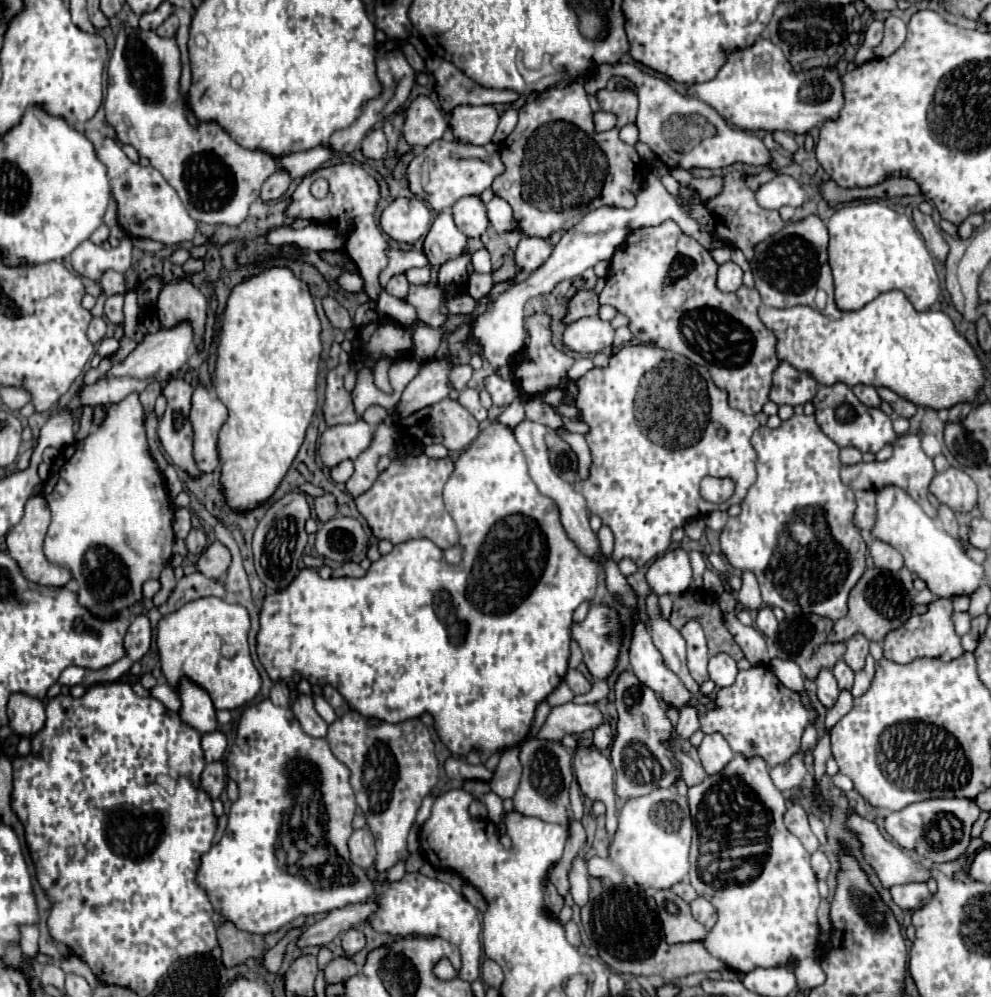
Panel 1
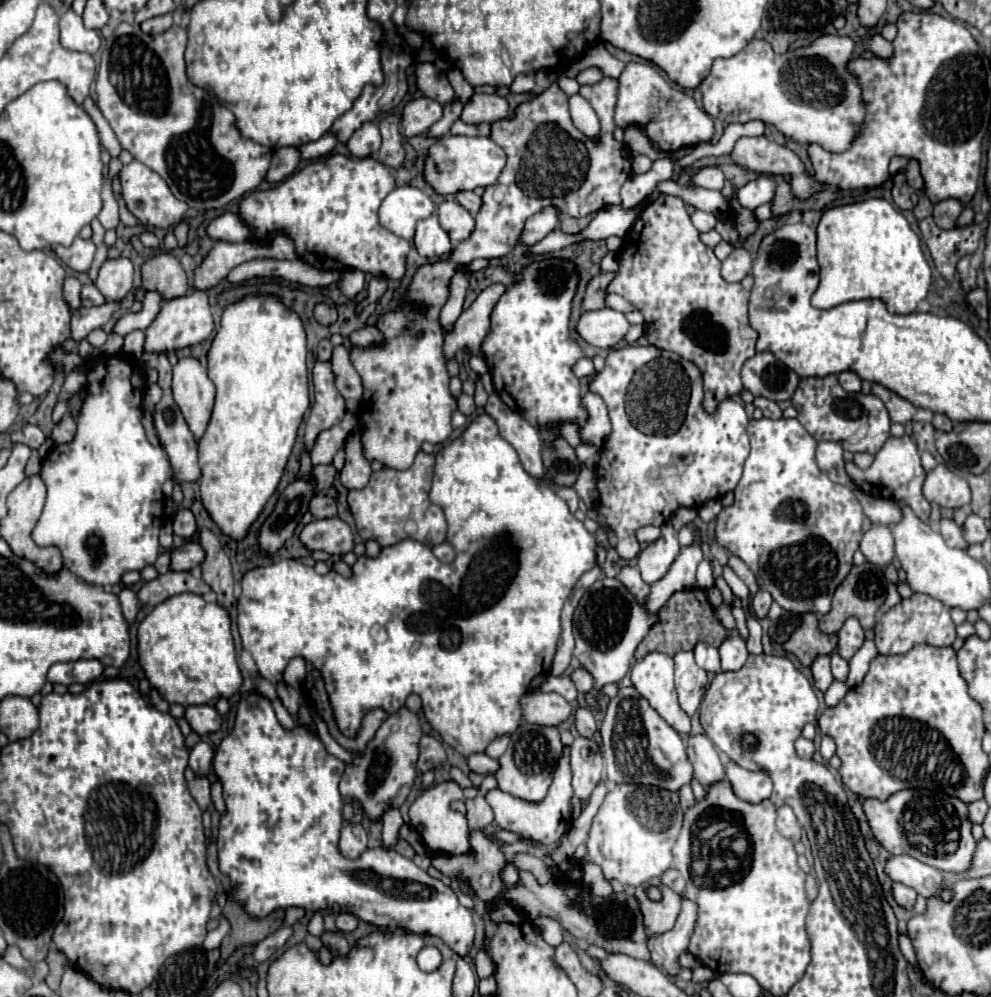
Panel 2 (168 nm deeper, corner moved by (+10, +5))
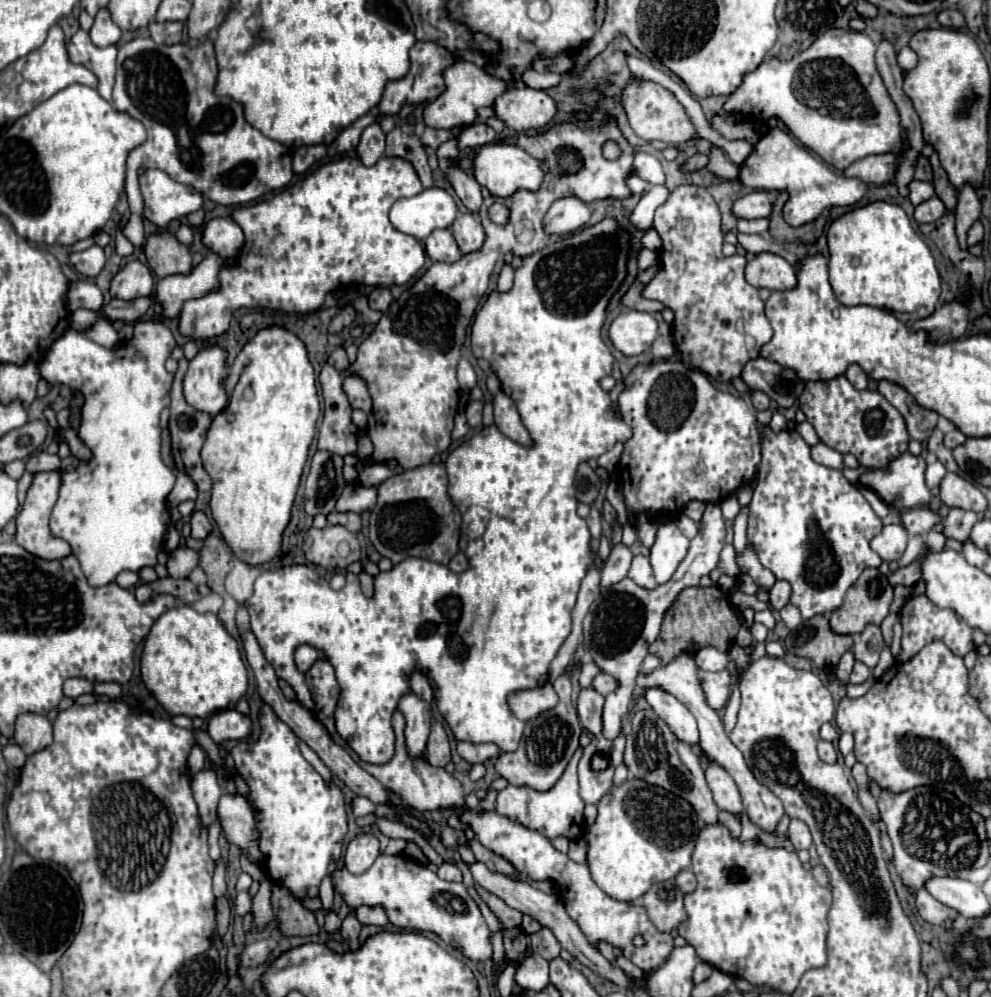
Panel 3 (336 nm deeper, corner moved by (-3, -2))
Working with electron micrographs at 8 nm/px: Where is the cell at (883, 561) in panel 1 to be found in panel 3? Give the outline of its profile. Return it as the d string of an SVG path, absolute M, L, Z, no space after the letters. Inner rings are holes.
M887 524L883 526L883 530L871 540L871 548L885 560L899 560L901 554L905 552L909 534L905 532L905 528L901 528L901 524Z

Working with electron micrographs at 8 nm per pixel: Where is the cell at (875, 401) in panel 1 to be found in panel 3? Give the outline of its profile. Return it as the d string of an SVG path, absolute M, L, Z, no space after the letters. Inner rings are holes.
M851 364L851 366L847 368L845 376L847 376L847 380L849 380L857 390L865 390L865 388L867 388L867 374L863 372L861 366Z

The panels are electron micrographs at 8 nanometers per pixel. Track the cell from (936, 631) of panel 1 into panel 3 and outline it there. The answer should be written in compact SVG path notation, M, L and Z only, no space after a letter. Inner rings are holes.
M911 596L903 608L901 608L901 626L903 626L903 638L901 638L901 656L899 660L901 662L907 662L911 660L925 644L933 642L933 640L943 640L953 654L957 656L965 656L967 652L975 650L975 644L973 644L973 630L971 626L955 612L955 610L943 610L943 608L937 608L927 596Z

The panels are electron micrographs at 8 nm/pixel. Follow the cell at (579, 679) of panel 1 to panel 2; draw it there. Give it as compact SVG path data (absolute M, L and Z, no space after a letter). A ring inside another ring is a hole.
M576 669L572 675L572 681L574 681L574 685L576 685L576 689L580 691L580 693L588 693L588 691L592 691L592 687L594 687L594 681L592 681L592 675L586 671L586 669Z

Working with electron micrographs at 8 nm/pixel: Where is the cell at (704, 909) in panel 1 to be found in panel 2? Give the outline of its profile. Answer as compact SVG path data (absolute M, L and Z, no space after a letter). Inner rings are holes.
M682 899L682 911L678 915L678 921L676 921L674 929L668 931L668 933L650 937L650 941L648 941L650 955L652 955L650 961L662 973L678 975L686 981L692 979L692 971L682 969L678 965L678 957L680 957L680 953L684 953L688 949L696 919L698 919L698 905L690 899Z

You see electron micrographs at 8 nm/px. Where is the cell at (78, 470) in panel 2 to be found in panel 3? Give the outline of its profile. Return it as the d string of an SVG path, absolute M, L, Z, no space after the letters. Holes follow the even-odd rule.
M147 320L133 324L133 338L121 346L105 348L85 338L75 328L69 328L49 352L41 358L41 374L49 384L65 384L83 392L85 404L81 408L79 438L93 452L87 464L73 472L63 472L63 486L59 500L51 514L51 530L55 536L67 540L77 556L83 574L91 586L105 586L123 570L137 572L143 566L157 564L157 552L163 546L163 534L169 522L167 494L175 484L177 470L169 470L161 460L161 410L169 406L169 390L173 374L167 372L165 362L177 346L167 324Z

